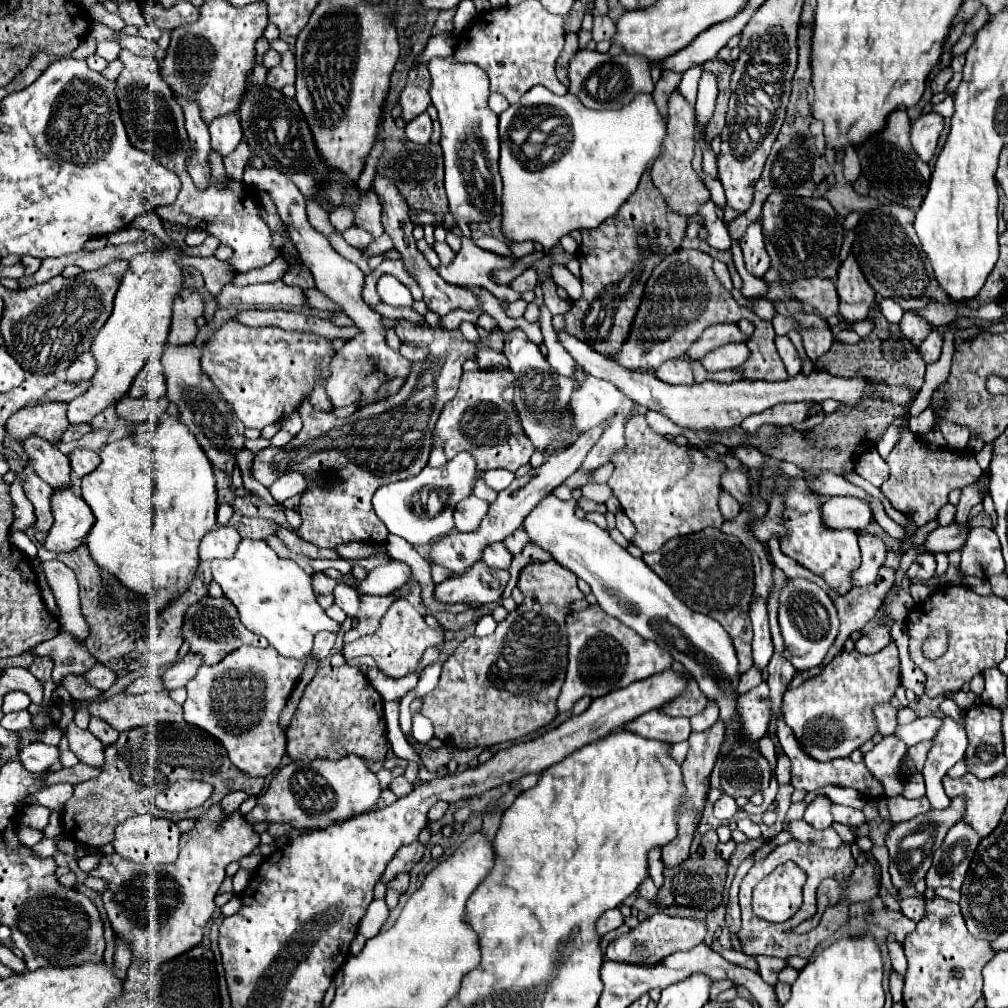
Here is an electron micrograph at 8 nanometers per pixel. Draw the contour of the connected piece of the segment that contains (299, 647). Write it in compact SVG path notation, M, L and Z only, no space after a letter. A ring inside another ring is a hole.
M244 538L232 560L212 562L214 582L220 584L226 598L236 604L240 622L254 634L260 634L282 656L306 658L312 652L312 638L320 630L339 632L341 625L328 620L314 598L312 578L292 560L278 558L262 540Z

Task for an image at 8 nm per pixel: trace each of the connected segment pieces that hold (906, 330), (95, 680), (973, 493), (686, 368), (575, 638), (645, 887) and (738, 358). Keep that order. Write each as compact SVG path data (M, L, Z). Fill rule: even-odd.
M906 312L904 318L902 318L902 322L900 322L900 330L902 330L902 334L912 342L912 346L918 348L918 346L924 342L924 338L930 334L932 326L930 326L926 320L918 318L916 314Z
M96 662L88 672L84 672L84 680L86 680L90 686L106 692L106 690L116 682L116 674L114 674L110 668L106 668L106 666L102 666L100 662Z
M978 482L966 486L962 490L962 496L960 496L960 502L958 502L958 510L956 510L956 522L960 524L966 524L968 522L968 512L972 506L980 504L984 500L984 490L978 486Z
M672 358L672 360L664 362L656 370L656 376L668 384L692 384L694 382L692 368L686 358Z
M598 604L586 610L572 612L566 620L568 626L568 670L558 696L558 712L570 712L572 706L582 698L598 698L612 690L630 686L632 682L644 680L652 674L664 672L672 666L672 656L668 650L660 648L652 640L644 640L632 628L624 626L620 620L608 616Z
M648 876L648 878L638 886L638 894L640 894L642 898L646 898L646 900L654 900L656 892L658 892L658 888L654 886L654 882L652 882L650 876Z
M724 344L712 352L708 352L700 362L706 368L706 372L718 372L726 368L738 368L748 360L748 348L746 344Z

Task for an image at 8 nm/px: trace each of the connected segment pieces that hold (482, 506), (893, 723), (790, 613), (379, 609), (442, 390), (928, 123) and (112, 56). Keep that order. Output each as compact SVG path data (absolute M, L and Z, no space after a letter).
M474 494L460 500L454 508L454 524L460 532L474 532L480 526L480 520L486 516L488 504Z
M884 704L884 706L876 706L874 708L874 716L878 720L878 732L888 736L896 730L898 726L898 720L896 720L896 712L898 708L894 708L892 704Z
M788 578L786 584L782 586L778 622L788 650L788 660L798 672L810 670L824 660L828 648L836 640L840 626L836 608L826 590L822 590L816 582L810 582L806 578Z
M360 596L360 610L356 614L358 626L356 628L366 628L366 630L378 630L380 618L386 614L390 608L392 600L396 596Z
M398 320L396 324L396 334L405 344L412 346L426 346L430 352L426 360L422 362L412 362L410 374L404 382L404 386L388 398L376 400L374 404L366 404L358 408L352 416L348 418L336 418L332 412L324 416L326 412L314 410L310 400L304 398L298 412L304 420L302 432L286 446L268 446L260 450L254 456L254 462L250 466L250 474L254 480L264 484L266 488L272 484L272 480L280 478L286 472L300 470L306 474L308 480L308 490L302 496L300 502L300 516L302 516L302 526L298 530L298 536L304 538L306 542L312 542L320 548L336 548L340 544L358 540L358 542L368 542L368 544L382 544L386 542L388 530L384 528L382 520L376 518L372 510L372 496L374 492L390 482L406 480L416 476L426 464L428 456L432 450L432 436L434 436L434 426L436 420L442 412L442 406L452 400L458 392L458 382L460 382L460 368L464 360L476 356L476 346L468 342L460 330L432 330L430 326L414 326L408 320Z
M926 112L912 124L912 146L924 162L930 162L934 156L942 130L944 118L938 112Z
M106 40L106 42L100 42L98 48L96 48L96 54L108 62L116 60L118 58L118 52L120 52L120 46L116 40Z

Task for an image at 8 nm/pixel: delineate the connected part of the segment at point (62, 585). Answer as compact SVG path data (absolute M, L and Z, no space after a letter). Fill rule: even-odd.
M58 560L40 562L40 570L46 574L46 580L60 608L58 620L62 624L62 630L70 632L80 644L84 644L84 640L88 638L88 624L80 612L78 584L76 584L74 572Z

